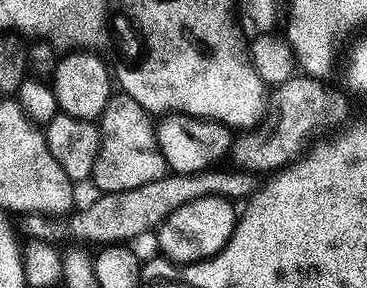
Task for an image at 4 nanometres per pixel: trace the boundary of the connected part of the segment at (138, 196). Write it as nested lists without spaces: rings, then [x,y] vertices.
[[[210,168],[193,174],[166,173],[159,180],[141,184],[139,188],[128,189],[121,193],[102,193],[91,206],[79,211],[71,217],[71,226],[76,238],[81,242],[91,240],[99,246],[114,245],[130,241],[143,232],[149,233],[161,225],[163,219],[191,199],[202,198],[203,195],[218,194],[221,197],[238,200],[248,199],[249,195],[259,187],[261,180],[254,171],[237,169],[217,170]]]

